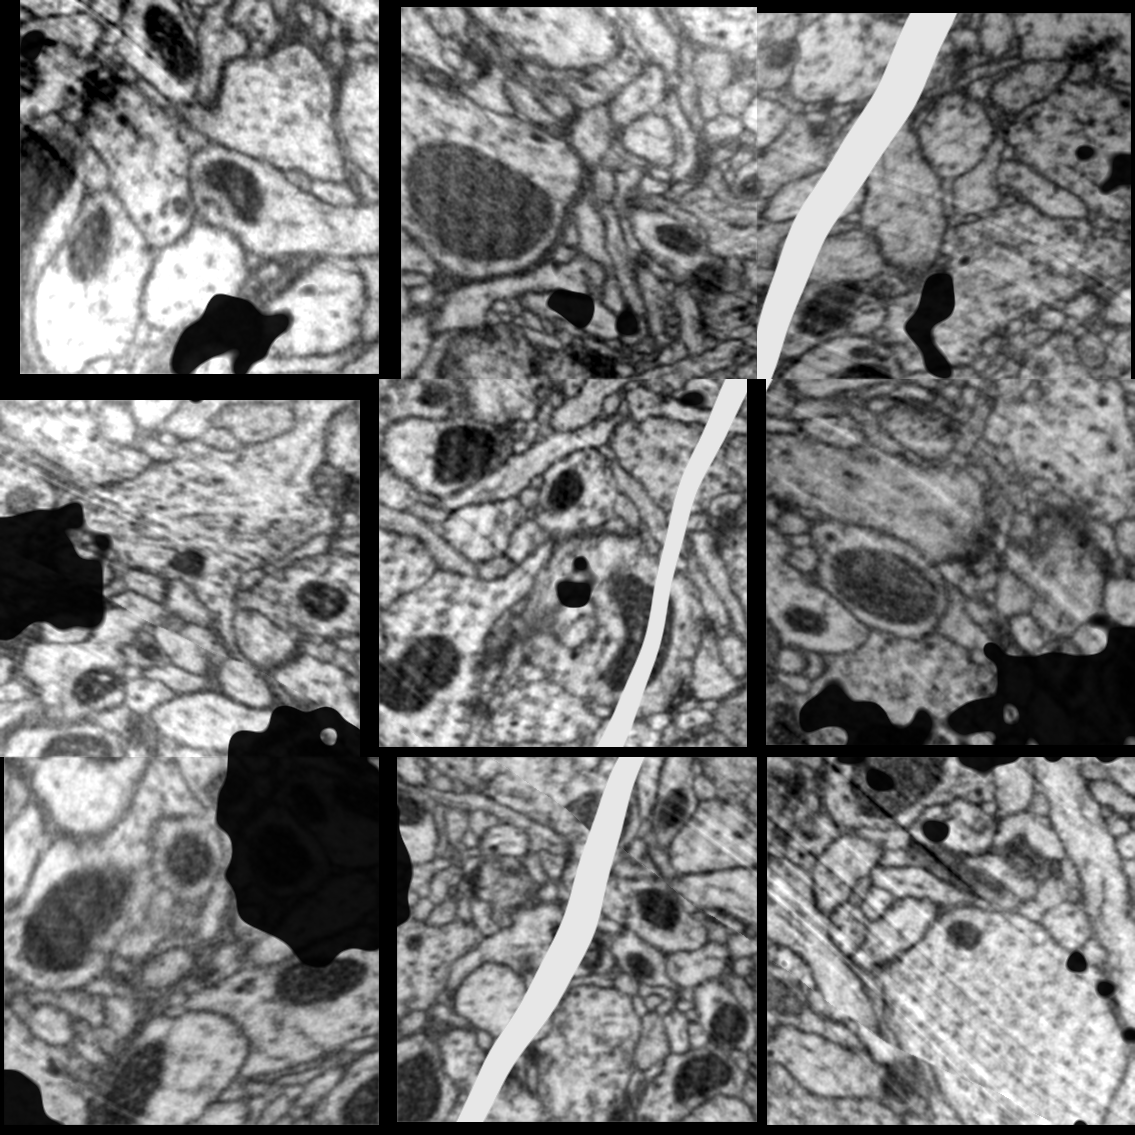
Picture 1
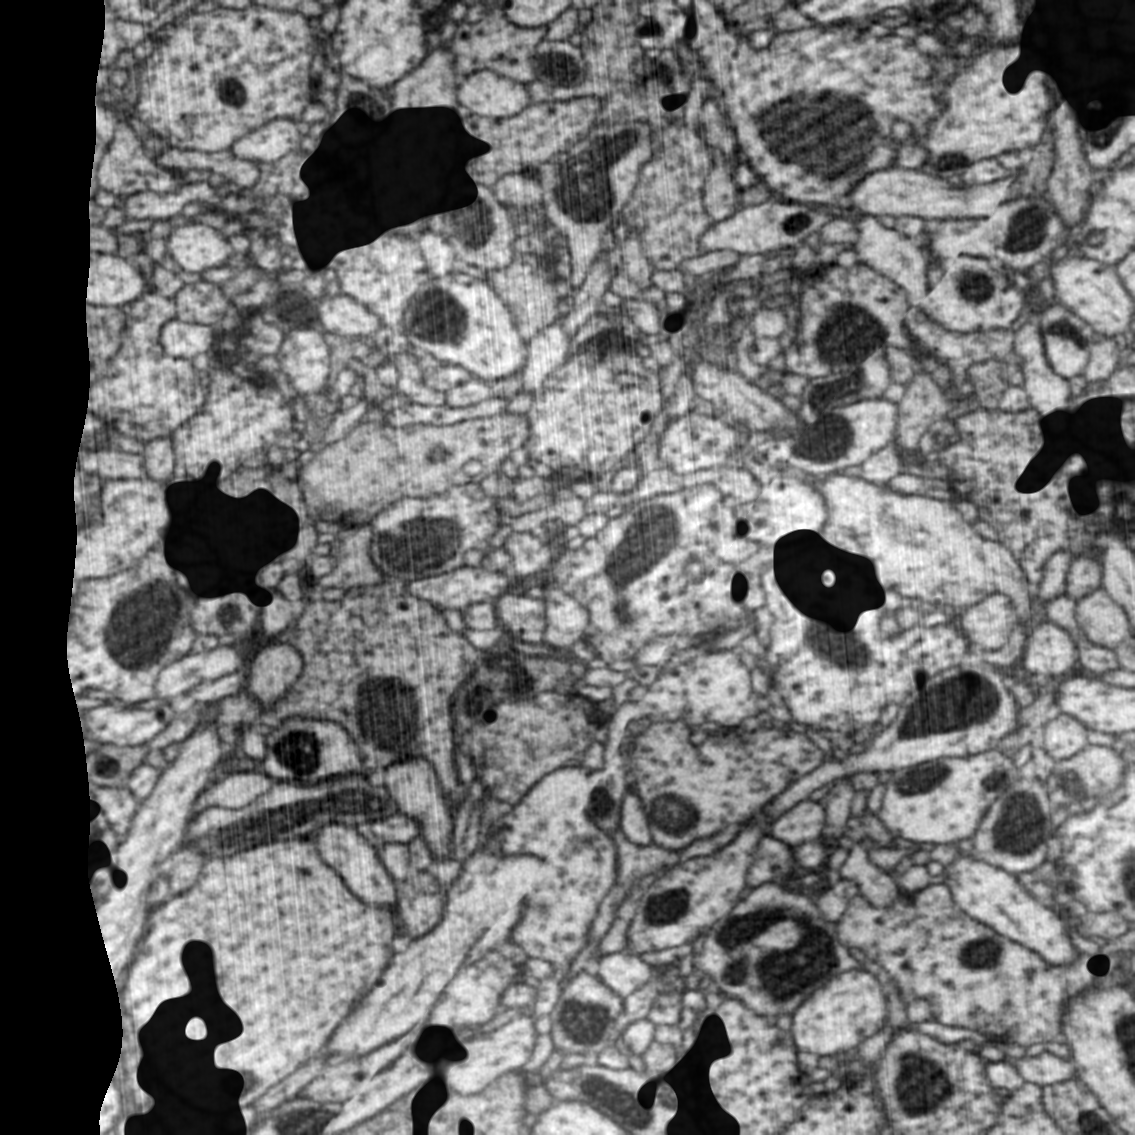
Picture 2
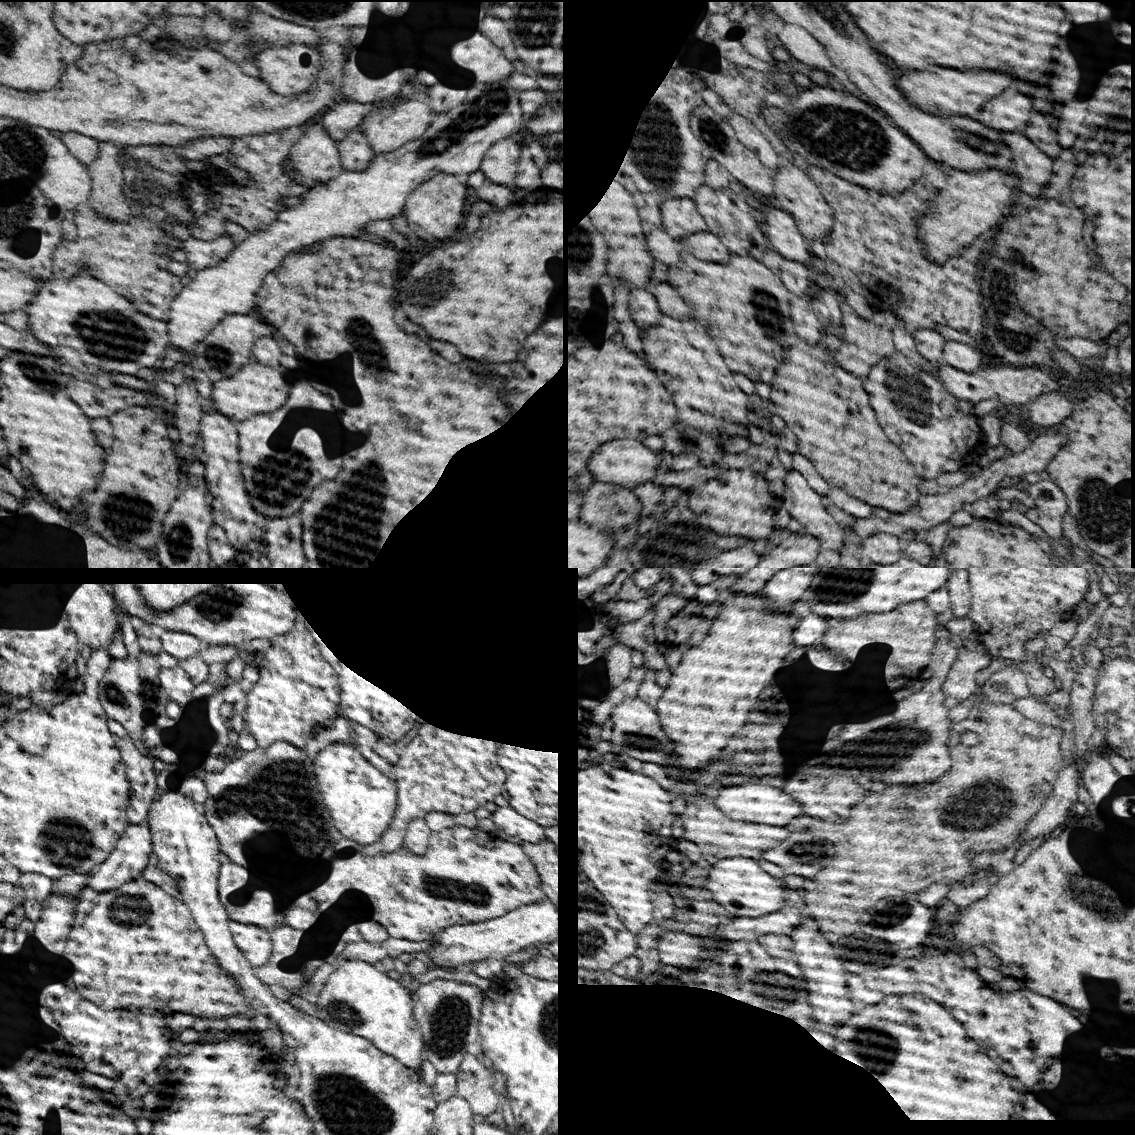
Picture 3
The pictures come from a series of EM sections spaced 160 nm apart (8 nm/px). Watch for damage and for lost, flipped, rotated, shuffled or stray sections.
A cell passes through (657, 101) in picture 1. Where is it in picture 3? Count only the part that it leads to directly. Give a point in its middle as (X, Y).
(1076, 929)

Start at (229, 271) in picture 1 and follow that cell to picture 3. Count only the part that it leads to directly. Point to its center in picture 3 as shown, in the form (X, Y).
(258, 387)

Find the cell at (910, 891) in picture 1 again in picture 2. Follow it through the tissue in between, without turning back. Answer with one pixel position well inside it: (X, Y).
(401, 828)

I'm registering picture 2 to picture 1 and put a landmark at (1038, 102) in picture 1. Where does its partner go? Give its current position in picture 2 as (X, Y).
(287, 25)

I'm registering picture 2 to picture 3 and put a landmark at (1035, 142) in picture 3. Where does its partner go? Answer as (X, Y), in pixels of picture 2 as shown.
(428, 837)

